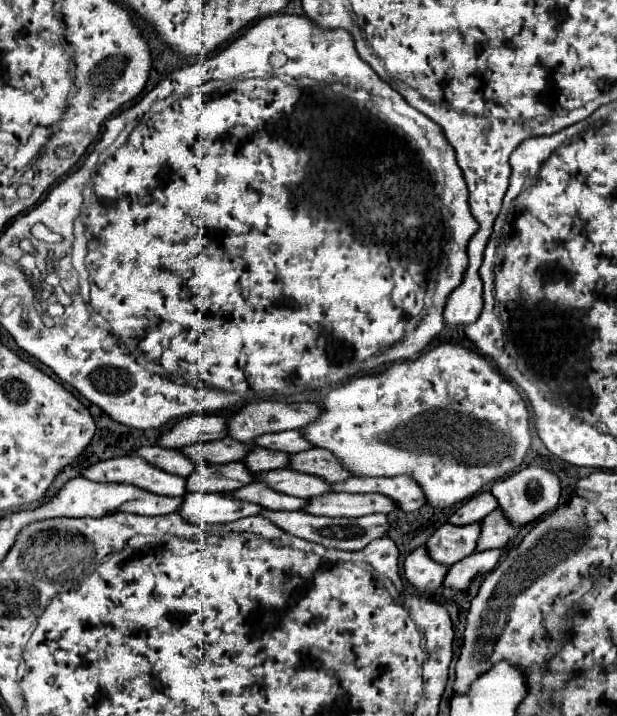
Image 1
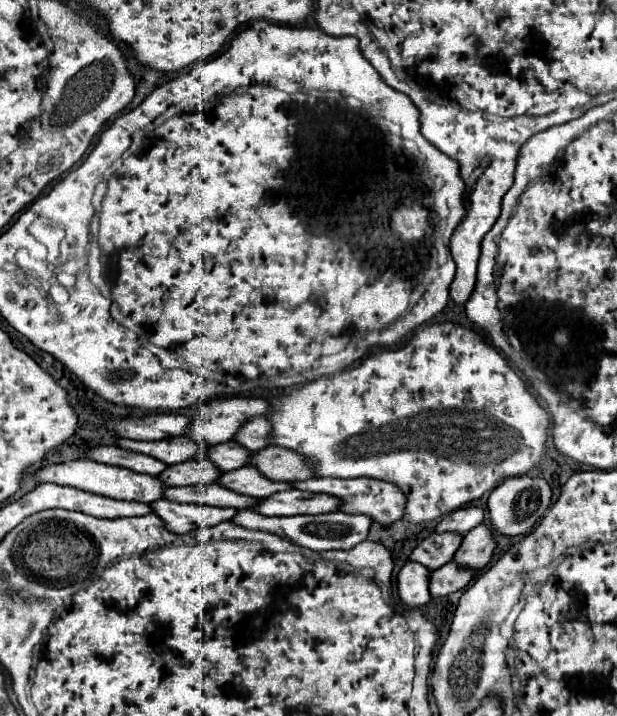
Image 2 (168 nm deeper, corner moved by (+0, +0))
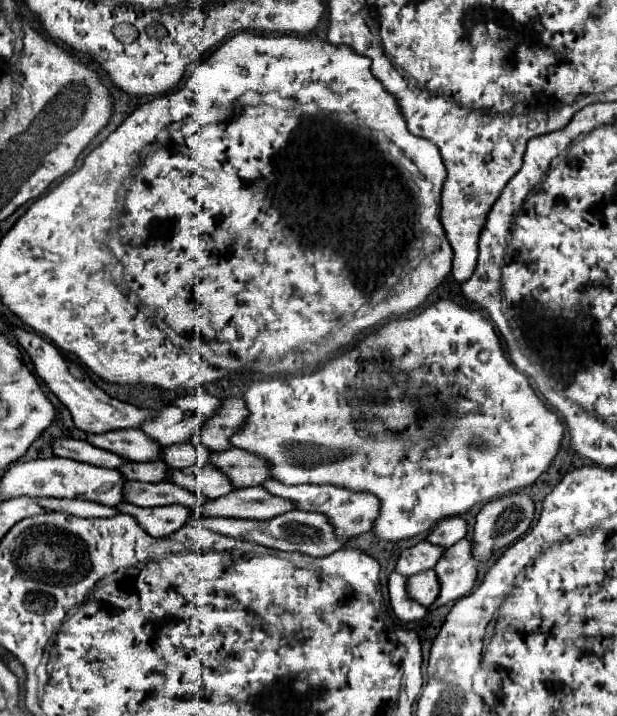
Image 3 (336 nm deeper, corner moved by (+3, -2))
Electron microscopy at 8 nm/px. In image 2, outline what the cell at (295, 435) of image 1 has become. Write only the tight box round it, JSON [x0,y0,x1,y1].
[234,418,272,452]

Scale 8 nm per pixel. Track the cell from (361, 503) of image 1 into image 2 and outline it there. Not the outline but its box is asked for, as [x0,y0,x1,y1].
[254,490,338,516]

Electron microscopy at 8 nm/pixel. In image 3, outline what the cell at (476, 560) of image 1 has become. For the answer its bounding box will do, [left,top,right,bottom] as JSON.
[407,570,439,608]

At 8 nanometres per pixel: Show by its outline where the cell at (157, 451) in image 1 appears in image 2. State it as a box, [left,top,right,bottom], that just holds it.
[86,446,166,476]

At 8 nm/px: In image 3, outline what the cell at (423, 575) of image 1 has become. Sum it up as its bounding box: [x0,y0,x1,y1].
[389,572,427,622]

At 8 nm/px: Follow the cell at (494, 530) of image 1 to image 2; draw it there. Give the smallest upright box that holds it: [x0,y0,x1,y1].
[454,524,496,570]

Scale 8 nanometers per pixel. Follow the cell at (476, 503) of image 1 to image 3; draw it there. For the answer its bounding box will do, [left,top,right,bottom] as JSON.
[429,516,467,546]

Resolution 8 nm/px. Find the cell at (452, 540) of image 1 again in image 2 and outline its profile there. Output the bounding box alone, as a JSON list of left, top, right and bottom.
[410,532,462,570]

